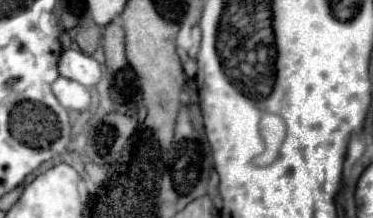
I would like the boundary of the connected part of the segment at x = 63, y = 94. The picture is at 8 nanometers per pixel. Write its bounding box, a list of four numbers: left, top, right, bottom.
[53,77,91,111]

